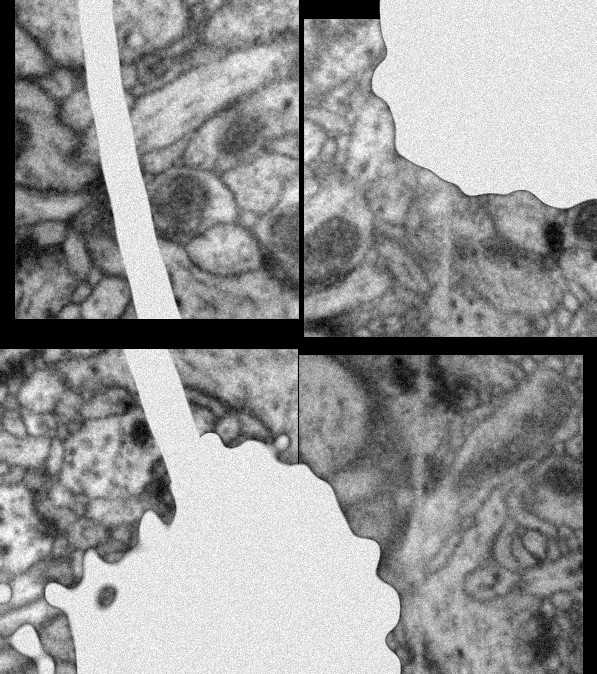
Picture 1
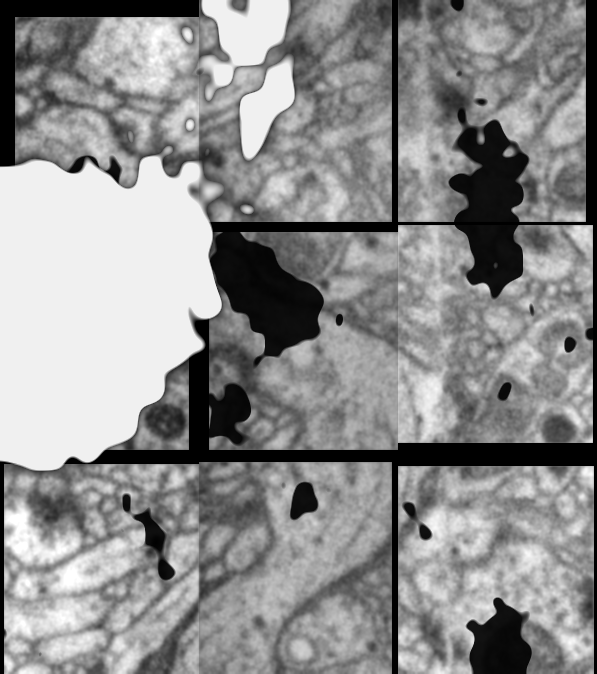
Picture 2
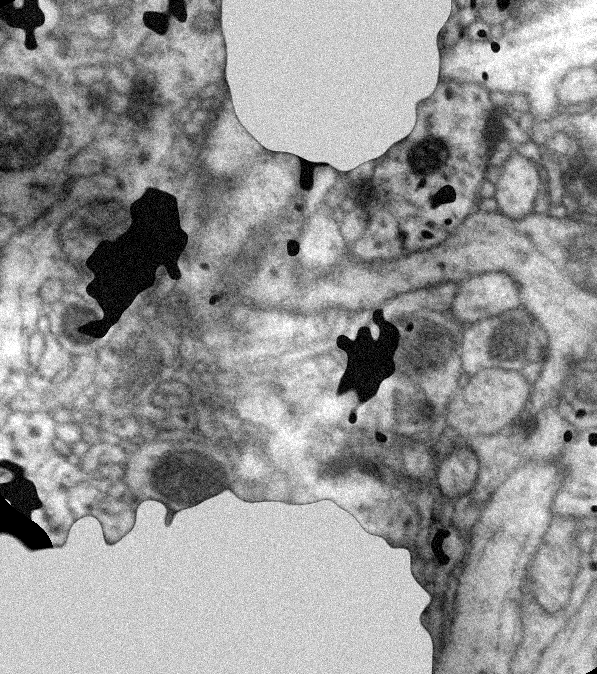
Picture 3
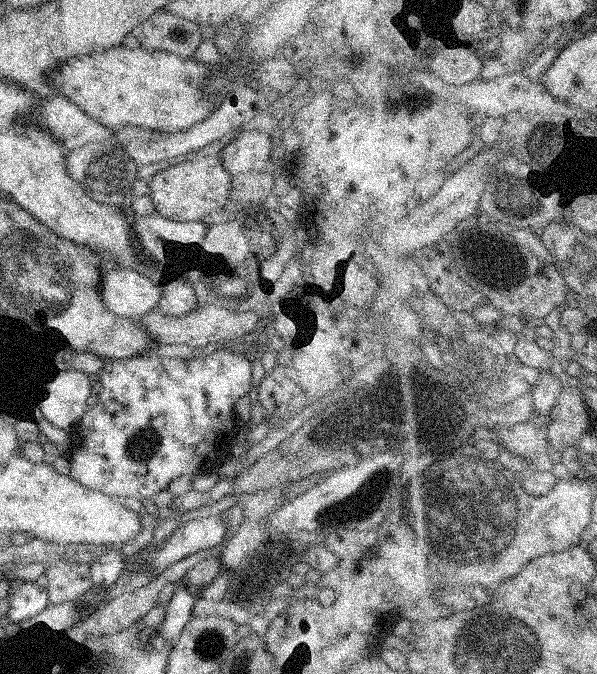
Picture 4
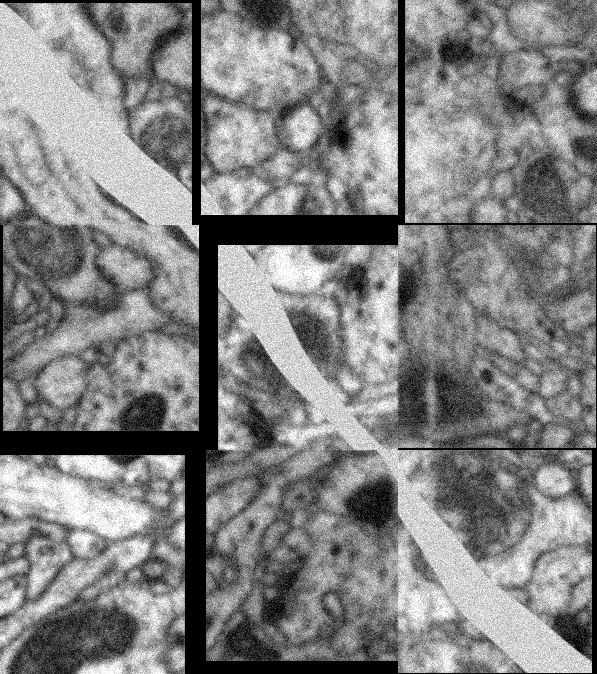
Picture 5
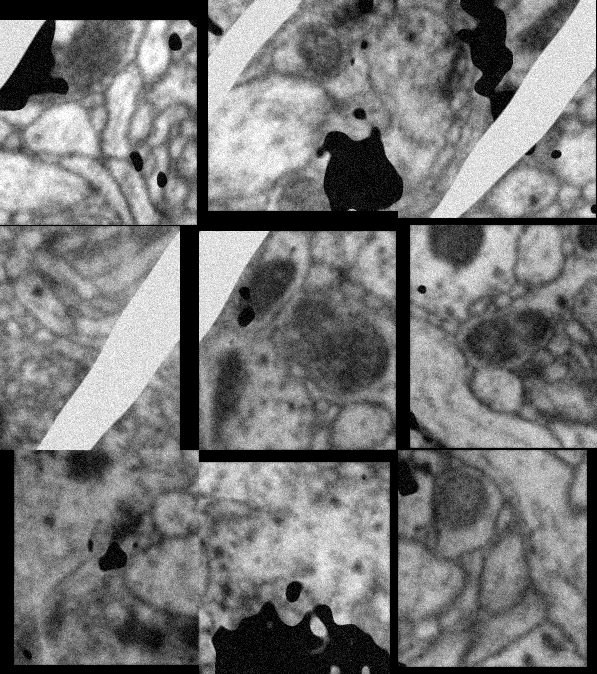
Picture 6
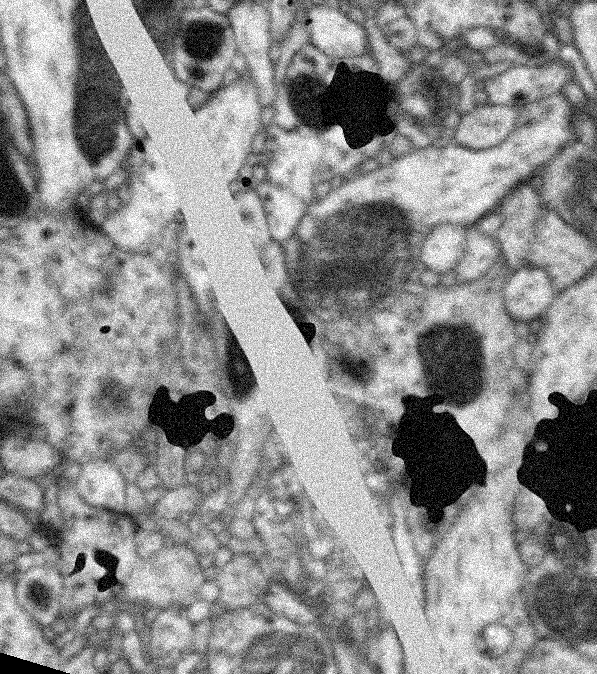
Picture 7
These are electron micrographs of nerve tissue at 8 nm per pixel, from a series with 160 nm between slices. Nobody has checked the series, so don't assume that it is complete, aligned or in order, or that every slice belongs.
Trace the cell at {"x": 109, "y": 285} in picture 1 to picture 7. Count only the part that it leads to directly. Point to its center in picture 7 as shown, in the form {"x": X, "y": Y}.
{"x": 333, "y": 33}

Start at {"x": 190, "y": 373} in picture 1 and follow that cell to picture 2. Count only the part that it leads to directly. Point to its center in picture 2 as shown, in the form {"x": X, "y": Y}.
{"x": 375, "y": 430}

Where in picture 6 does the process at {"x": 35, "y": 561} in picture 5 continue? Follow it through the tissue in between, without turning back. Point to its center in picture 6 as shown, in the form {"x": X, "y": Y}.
{"x": 120, "y": 99}

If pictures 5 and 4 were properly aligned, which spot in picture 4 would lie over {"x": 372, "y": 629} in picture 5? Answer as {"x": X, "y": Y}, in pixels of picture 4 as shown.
{"x": 382, "y": 632}

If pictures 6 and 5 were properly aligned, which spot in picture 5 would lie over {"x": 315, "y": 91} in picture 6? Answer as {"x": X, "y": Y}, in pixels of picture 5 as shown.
{"x": 543, "y": 146}

